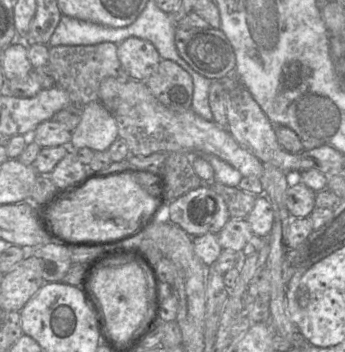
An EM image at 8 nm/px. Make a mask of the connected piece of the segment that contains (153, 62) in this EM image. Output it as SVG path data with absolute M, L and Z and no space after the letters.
M134 36L117 44L117 56L130 79L136 81L148 79L162 60L151 42Z

